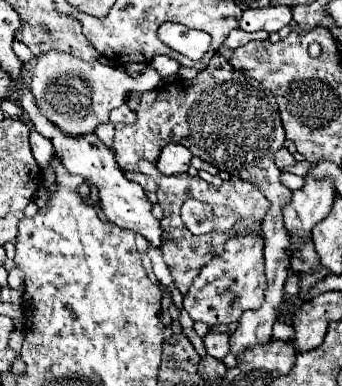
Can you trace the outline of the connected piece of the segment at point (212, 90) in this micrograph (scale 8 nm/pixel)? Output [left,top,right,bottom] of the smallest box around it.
[115,53,291,359]

